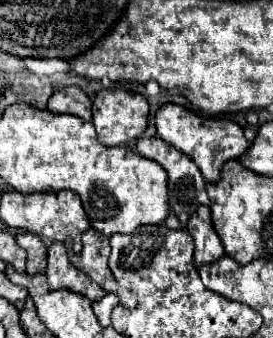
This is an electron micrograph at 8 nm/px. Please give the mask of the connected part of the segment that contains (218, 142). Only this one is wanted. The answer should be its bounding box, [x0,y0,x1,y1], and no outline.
[154,104,250,182]

